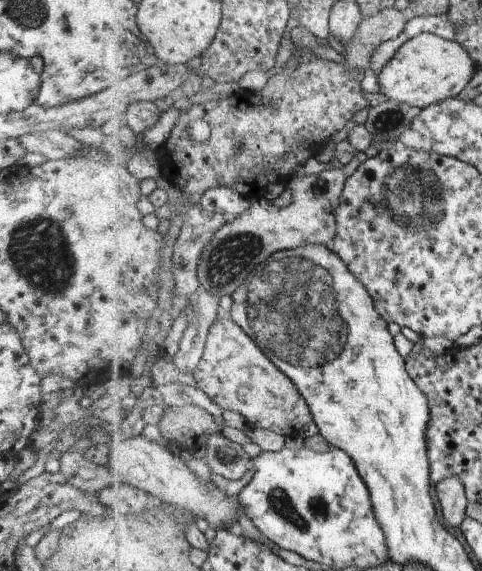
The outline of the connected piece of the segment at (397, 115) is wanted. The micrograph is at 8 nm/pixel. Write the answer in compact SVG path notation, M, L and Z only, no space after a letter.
M386 99L372 105L366 129L372 135L370 154L381 151L383 143L400 144L400 138L411 128L414 120L422 113L419 107Z

